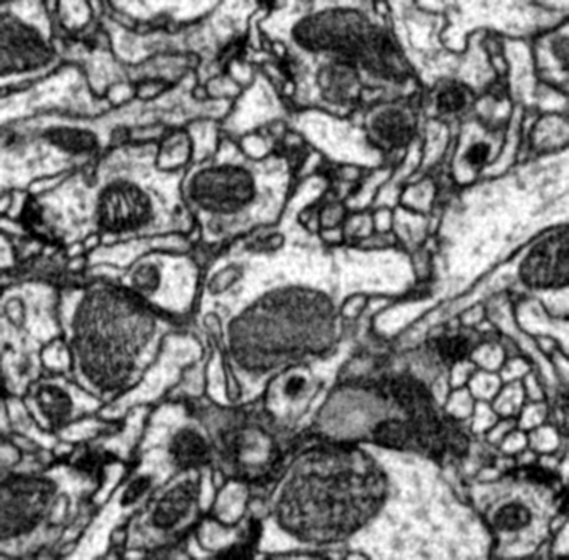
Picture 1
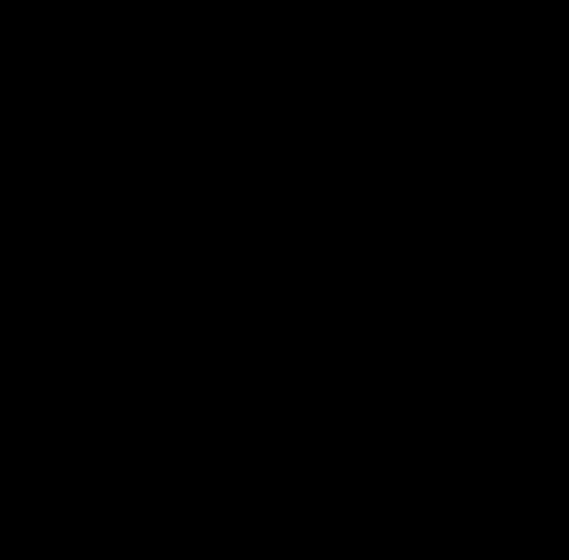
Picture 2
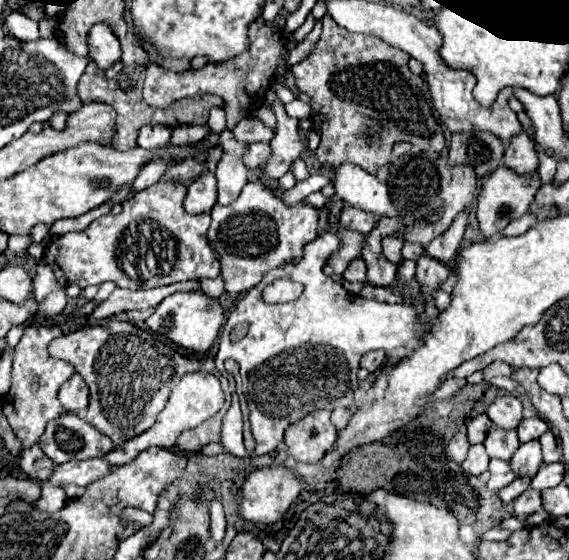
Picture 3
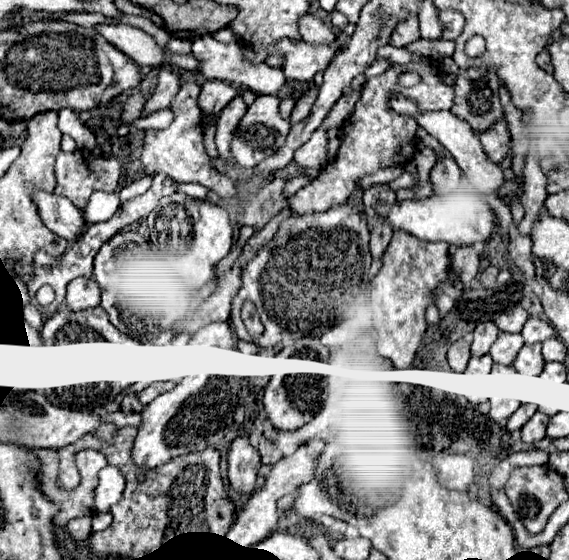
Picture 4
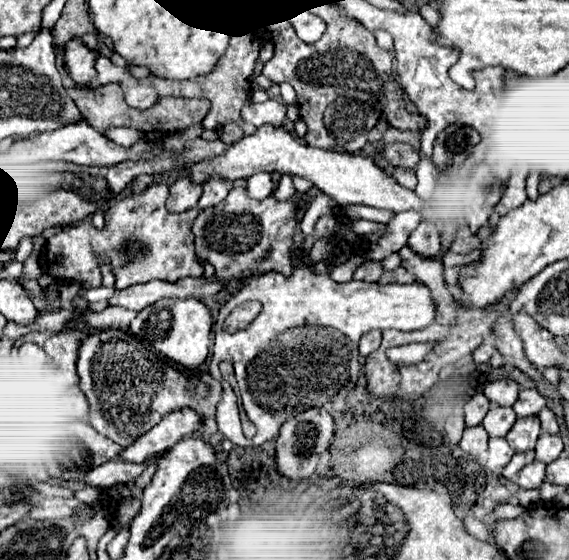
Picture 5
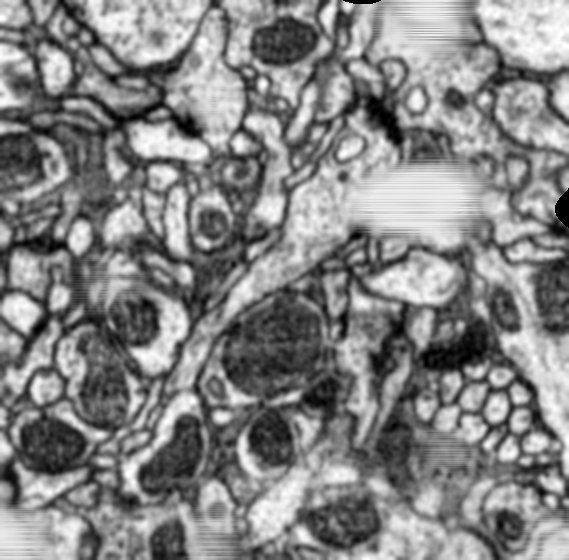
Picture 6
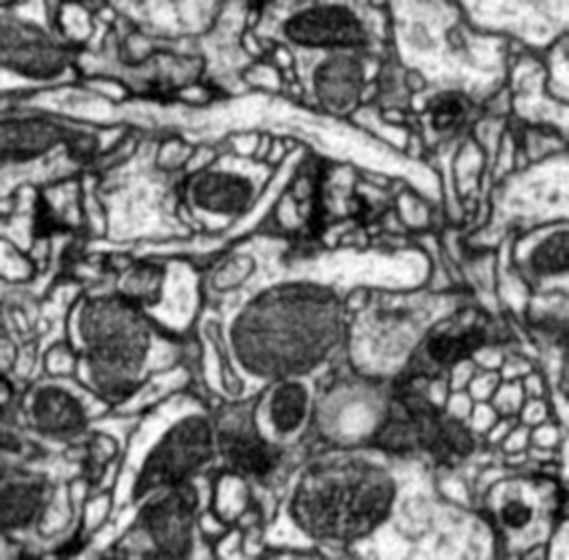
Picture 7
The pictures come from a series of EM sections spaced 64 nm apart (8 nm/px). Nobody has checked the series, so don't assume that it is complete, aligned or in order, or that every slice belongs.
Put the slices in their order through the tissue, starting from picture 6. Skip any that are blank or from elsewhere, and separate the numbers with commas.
6, 4, 7, 5, 1, 3

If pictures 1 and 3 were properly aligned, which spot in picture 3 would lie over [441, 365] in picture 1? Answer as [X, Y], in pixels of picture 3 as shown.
[459, 421]

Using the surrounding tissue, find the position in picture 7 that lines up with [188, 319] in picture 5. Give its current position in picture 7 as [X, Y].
[176, 276]

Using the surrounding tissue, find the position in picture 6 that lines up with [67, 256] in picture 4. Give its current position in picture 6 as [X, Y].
[27, 348]

